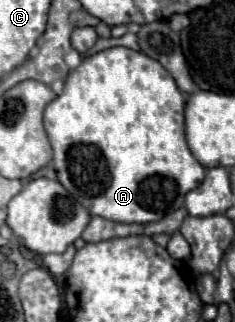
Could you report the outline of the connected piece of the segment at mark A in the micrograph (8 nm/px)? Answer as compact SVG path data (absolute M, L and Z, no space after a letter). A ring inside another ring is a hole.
M112 47L100 53L94 53L90 57L86 57L78 69L74 69L66 83L64 83L64 91L62 95L58 95L44 111L44 129L46 135L50 139L52 151L54 151L54 159L52 159L52 167L58 173L58 181L62 183L62 187L76 199L80 201L84 207L88 207L88 211L92 215L110 219L110 221L118 221L118 223L152 223L152 221L160 221L166 213L176 211L184 205L184 197L188 191L196 189L202 179L204 179L204 167L194 159L194 155L188 149L186 137L184 137L184 95L180 93L180 89L176 87L174 79L170 77L170 73L152 57L146 57L140 51L132 51L128 47Z

